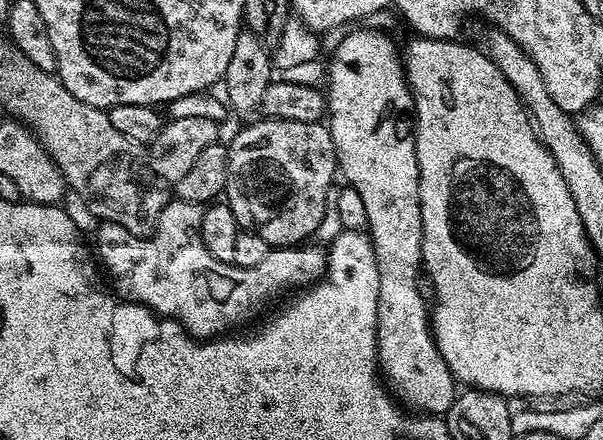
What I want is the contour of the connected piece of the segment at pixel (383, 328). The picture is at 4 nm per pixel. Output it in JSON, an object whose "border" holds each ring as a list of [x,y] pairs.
{"border":[[[352,29],[348,36],[341,38],[339,42],[334,47],[332,51],[332,64],[329,62],[326,67],[326,126],[328,128],[329,133],[332,134],[332,140],[334,141],[334,149],[336,150],[336,165],[339,171],[339,174],[344,175],[343,182],[347,184],[347,186],[352,187],[358,193],[358,197],[362,197],[362,205],[366,209],[366,221],[368,222],[366,233],[372,239],[372,244],[374,245],[374,257],[378,261],[378,325],[376,326],[376,361],[380,368],[380,373],[383,379],[383,382],[386,384],[387,390],[390,392],[393,399],[397,400],[401,406],[401,408],[407,409],[412,413],[423,413],[428,417],[443,417],[447,415],[448,410],[450,409],[450,405],[454,405],[454,401],[456,400],[458,394],[458,384],[456,382],[455,377],[450,373],[450,369],[446,365],[446,361],[442,357],[442,353],[438,353],[438,345],[434,341],[434,337],[432,336],[432,328],[430,326],[430,307],[429,304],[424,304],[424,295],[420,292],[420,275],[422,279],[422,260],[420,258],[420,254],[422,253],[422,213],[420,212],[420,174],[418,173],[418,161],[416,160],[416,137],[414,134],[414,116],[416,114],[416,102],[412,100],[412,89],[408,86],[408,79],[404,76],[404,61],[402,58],[401,48],[398,46],[396,48],[396,43],[391,39],[388,35],[383,35],[380,31],[356,31],[360,29]]]}

